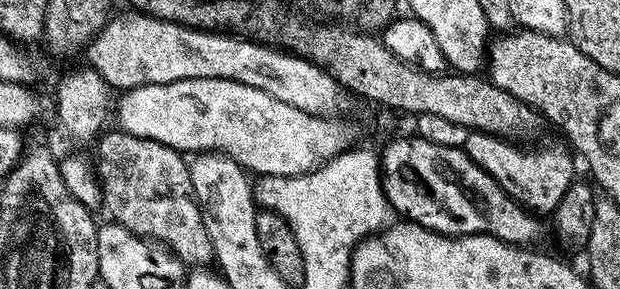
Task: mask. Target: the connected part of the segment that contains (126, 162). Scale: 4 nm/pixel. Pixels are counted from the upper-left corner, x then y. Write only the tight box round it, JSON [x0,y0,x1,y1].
[96,128,214,264]

